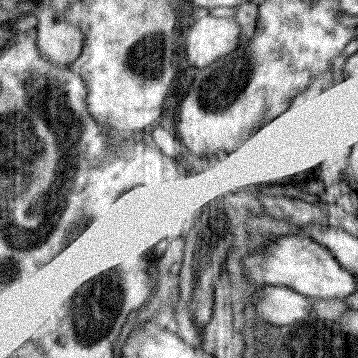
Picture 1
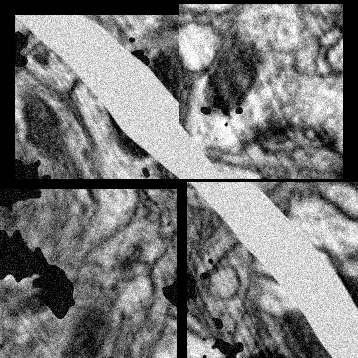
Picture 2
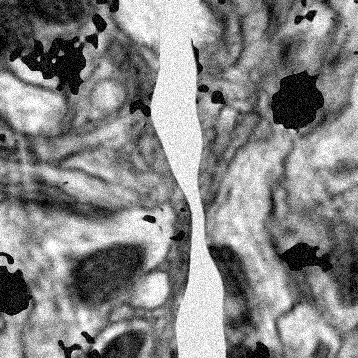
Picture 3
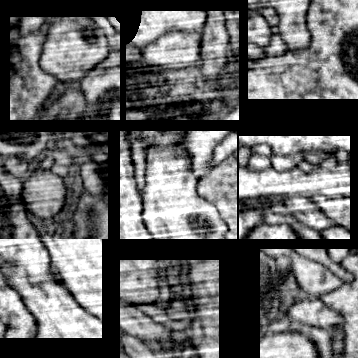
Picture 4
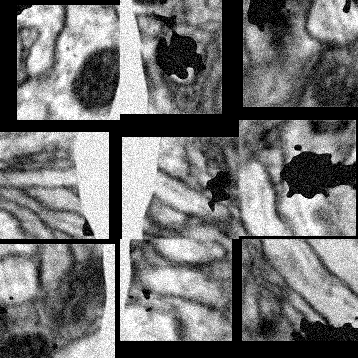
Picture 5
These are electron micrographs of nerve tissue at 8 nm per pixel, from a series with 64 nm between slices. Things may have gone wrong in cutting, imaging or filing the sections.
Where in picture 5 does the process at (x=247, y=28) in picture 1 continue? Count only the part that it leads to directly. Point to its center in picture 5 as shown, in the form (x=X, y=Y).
(x=148, y=25)

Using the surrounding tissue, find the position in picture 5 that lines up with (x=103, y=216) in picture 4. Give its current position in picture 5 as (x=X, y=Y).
(x=261, y=80)

